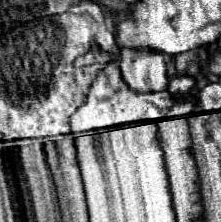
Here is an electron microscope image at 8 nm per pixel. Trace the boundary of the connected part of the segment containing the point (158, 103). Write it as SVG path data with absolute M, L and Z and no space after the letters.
M107 65L97 73L97 79L91 85L87 101L71 115L71 133L85 133L103 127L115 127L125 123L143 123L143 121L159 121L169 117L185 117L193 113L193 101L175 101L167 91L161 93L133 93L125 81L121 79L121 71L117 65Z

